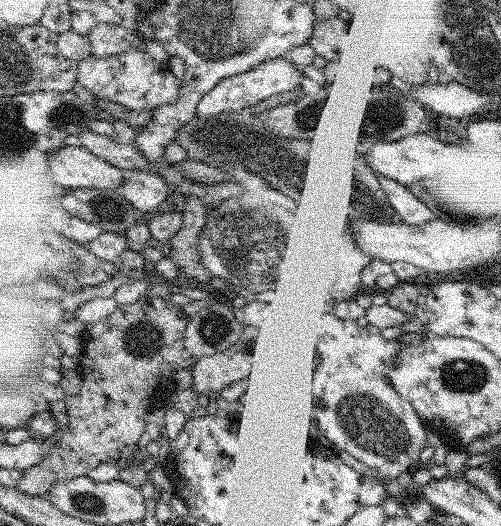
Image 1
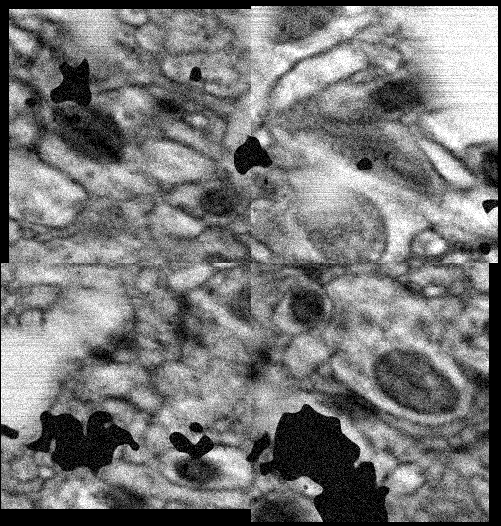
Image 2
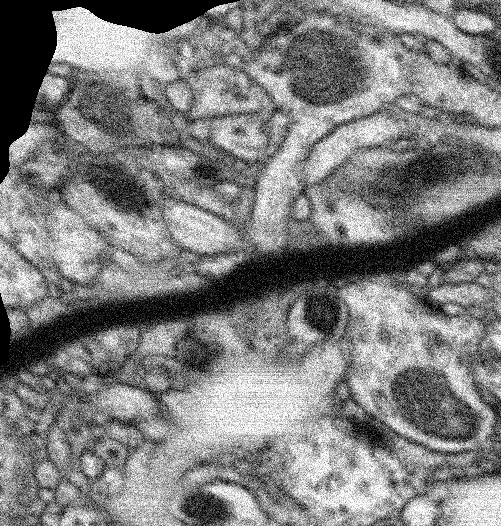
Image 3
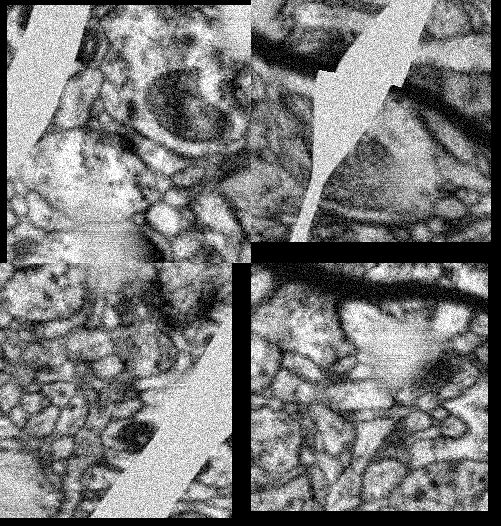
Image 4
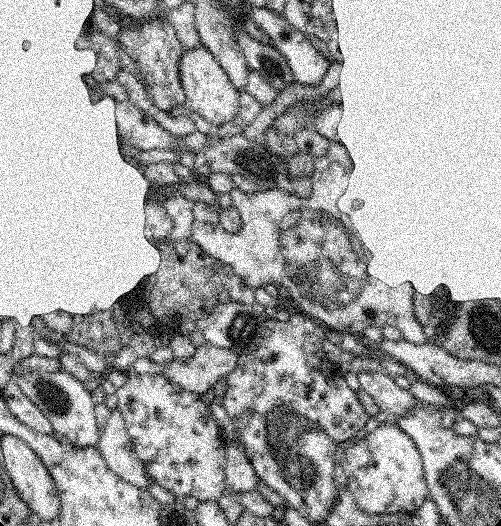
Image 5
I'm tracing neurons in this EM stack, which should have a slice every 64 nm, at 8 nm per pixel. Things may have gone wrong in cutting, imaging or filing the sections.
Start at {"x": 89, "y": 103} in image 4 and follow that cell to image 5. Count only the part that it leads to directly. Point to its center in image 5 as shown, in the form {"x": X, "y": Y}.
{"x": 209, "y": 367}

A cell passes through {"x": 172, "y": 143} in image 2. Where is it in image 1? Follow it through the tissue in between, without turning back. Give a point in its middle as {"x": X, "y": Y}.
{"x": 73, "y": 167}

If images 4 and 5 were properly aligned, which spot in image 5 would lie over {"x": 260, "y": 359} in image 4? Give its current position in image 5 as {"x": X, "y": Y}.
{"x": 110, "y": 63}

